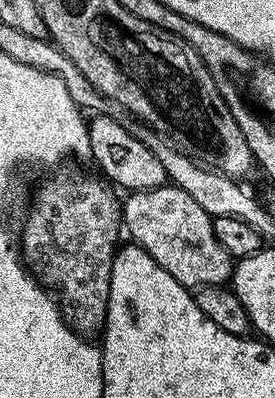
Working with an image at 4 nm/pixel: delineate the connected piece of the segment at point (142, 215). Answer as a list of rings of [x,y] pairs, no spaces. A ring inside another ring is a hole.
[[[164,184],[152,190],[137,190],[122,199],[122,225],[131,233],[130,241],[145,248],[153,260],[173,280],[188,288],[221,286],[231,281],[233,259],[230,252],[221,248],[213,232],[211,215],[181,188]]]

